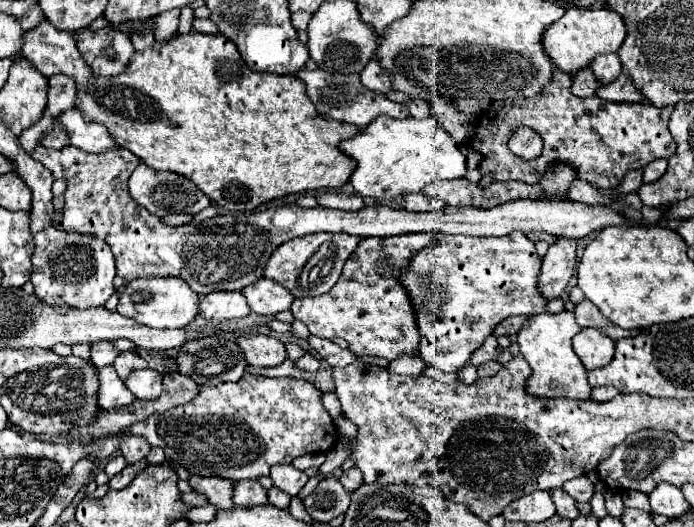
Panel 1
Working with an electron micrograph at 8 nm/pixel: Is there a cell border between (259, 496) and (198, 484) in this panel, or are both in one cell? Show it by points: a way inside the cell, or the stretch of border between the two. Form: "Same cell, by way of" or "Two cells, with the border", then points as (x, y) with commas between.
Two cells, with the border (233, 481), (231, 499), (235, 507)

